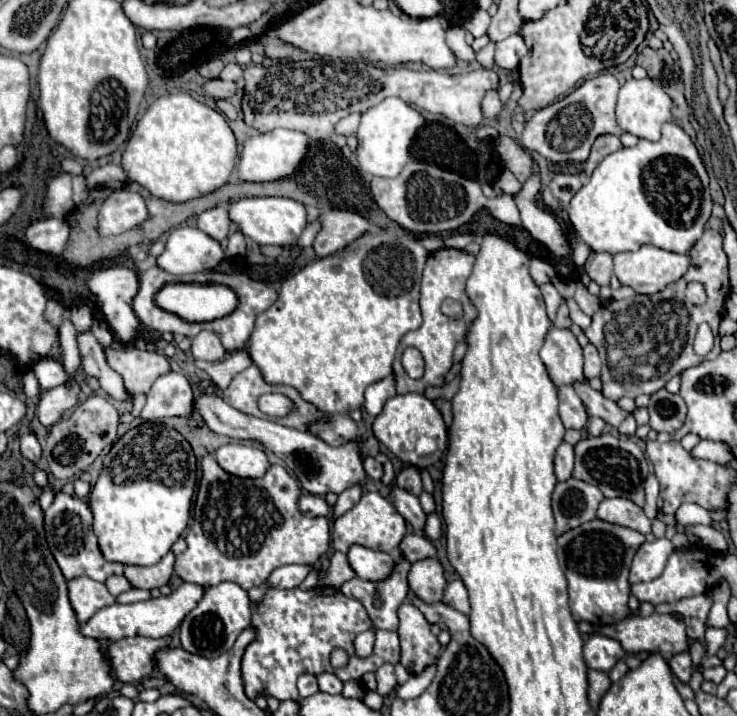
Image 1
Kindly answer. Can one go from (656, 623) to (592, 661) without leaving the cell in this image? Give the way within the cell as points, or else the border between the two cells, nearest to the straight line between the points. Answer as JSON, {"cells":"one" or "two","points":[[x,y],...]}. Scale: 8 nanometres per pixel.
{"cells":"two","points":[[596,631],[609,638],[618,640],[628,654]]}

